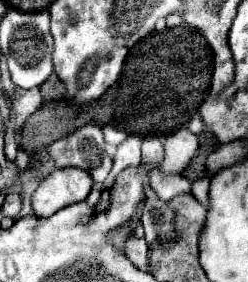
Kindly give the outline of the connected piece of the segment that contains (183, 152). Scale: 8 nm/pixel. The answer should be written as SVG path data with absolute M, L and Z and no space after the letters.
M179 129L177 133L165 139L165 163L161 165L163 173L169 169L169 163L179 163L179 175L189 167L191 159L197 155L199 137L187 129Z

